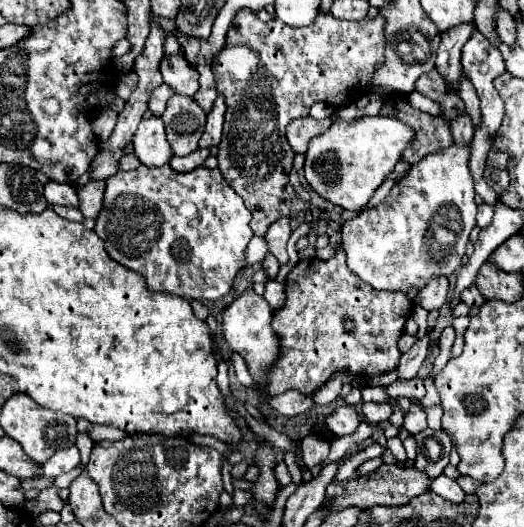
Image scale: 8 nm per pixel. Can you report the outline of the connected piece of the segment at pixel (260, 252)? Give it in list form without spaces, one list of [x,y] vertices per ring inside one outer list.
[[[253,236],[253,240],[251,240],[251,242],[249,242],[249,246],[247,246],[245,266],[243,266],[243,268],[253,266],[255,262],[261,262],[261,260],[263,260],[263,256],[265,256],[265,252],[267,252],[267,242],[265,242],[265,238]]]

